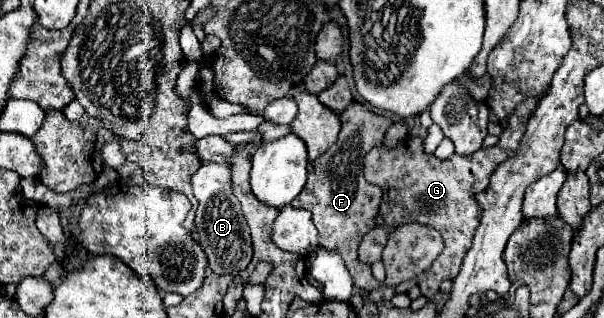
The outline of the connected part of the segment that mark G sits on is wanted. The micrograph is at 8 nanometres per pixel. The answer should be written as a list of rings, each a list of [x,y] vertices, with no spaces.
[[[524,100],[516,106],[514,114],[508,118],[508,124],[504,126],[500,134],[500,146],[492,148],[480,148],[472,156],[458,156],[454,154],[448,160],[438,160],[432,154],[426,154],[422,150],[420,138],[406,138],[402,140],[394,150],[384,150],[382,146],[370,150],[364,158],[364,178],[368,178],[372,184],[380,186],[384,196],[380,204],[380,214],[384,218],[384,224],[374,228],[364,236],[358,248],[358,256],[362,262],[376,262],[382,256],[382,250],[388,240],[388,226],[400,226],[408,222],[418,222],[430,228],[438,228],[438,232],[444,238],[444,250],[442,254],[432,262],[430,272],[422,272],[412,282],[420,288],[424,296],[430,300],[440,292],[442,280],[454,280],[460,272],[462,260],[466,252],[472,246],[474,232],[480,224],[480,204],[476,202],[476,194],[484,192],[488,188],[492,172],[498,168],[502,160],[512,156],[526,132],[526,122],[536,108],[538,100]]]

